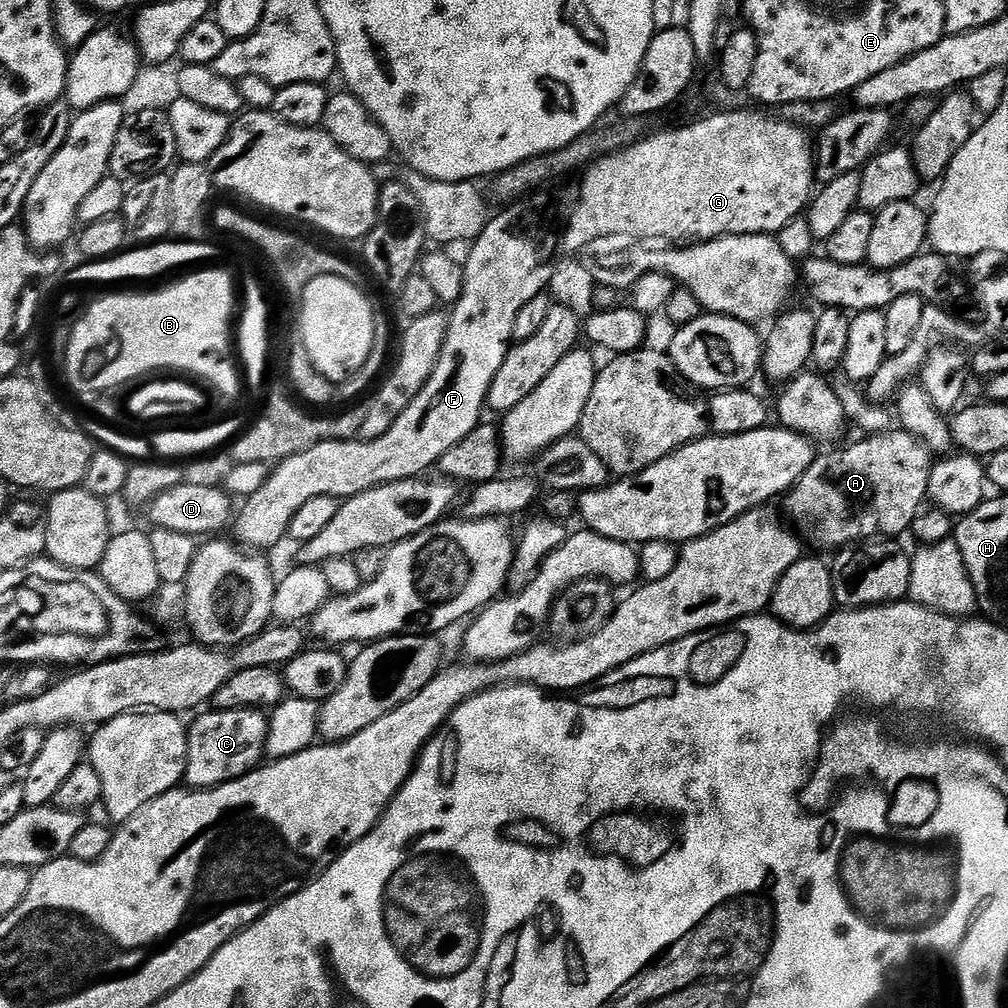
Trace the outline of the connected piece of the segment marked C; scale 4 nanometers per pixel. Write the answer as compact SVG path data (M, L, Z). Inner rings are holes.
M254 708L204 711L187 729L189 754L183 783L192 790L217 788L219 784L241 780L247 772L261 767L266 756L268 716L263 711Z

